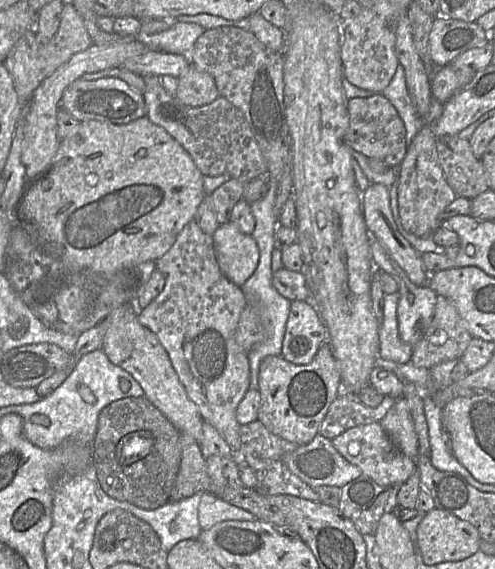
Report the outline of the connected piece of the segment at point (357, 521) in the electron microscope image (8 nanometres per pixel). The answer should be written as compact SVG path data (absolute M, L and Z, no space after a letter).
M361 474L341 487L338 509L362 534L374 535L381 517L392 513L402 484L380 486Z

